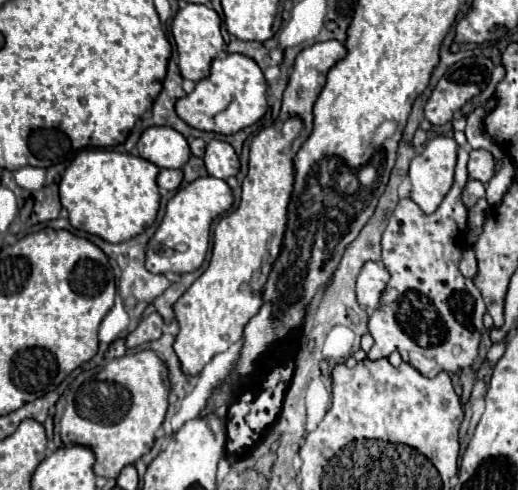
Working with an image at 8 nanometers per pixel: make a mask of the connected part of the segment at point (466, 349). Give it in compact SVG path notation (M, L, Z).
M459 147L453 187L435 213L423 215L423 211L419 211L419 207L415 207L411 199L401 199L393 215L389 217L387 229L381 239L381 247L383 247L383 263L389 269L391 279L383 293L381 307L373 309L369 315L369 333L375 339L375 345L367 353L369 359L389 357L393 351L397 351L403 357L403 361L413 365L419 373L423 373L425 377L435 377L441 371L455 373L463 367L469 367L477 357L477 347L483 331L481 317L485 315L485 303L473 281L465 279L459 273L459 263L457 263L461 259L461 249L469 231L467 209L463 207L461 201L461 191L469 179L467 161L469 161L469 153Z

